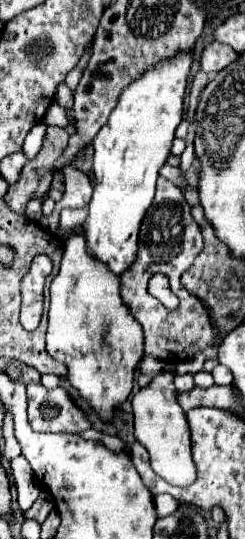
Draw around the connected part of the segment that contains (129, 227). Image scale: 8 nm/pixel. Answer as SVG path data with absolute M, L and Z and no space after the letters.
M181 50L173 58L161 60L157 66L151 66L145 74L133 80L119 96L117 106L113 108L107 124L99 130L93 138L93 174L95 174L95 188L93 198L89 202L89 216L83 224L87 250L101 262L105 262L115 274L123 274L129 268L137 254L137 230L141 220L153 200L155 194L155 180L159 176L159 168L171 154L171 144L175 138L175 130L183 120L183 100L187 90L187 78L193 64L193 50Z

